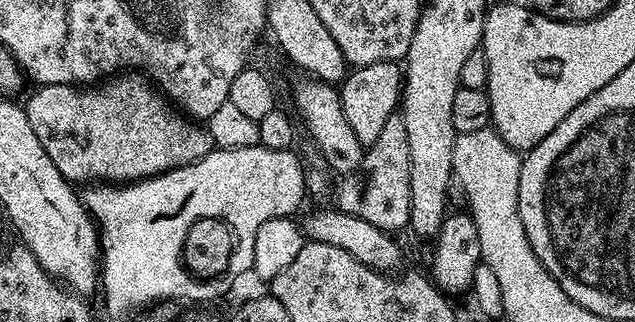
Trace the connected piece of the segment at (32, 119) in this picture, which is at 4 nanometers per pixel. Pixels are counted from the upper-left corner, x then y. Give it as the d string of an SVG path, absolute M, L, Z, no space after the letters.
M119 74L98 86L48 84L34 90L36 92L25 103L29 126L33 126L37 142L45 146L45 154L53 158L53 166L76 185L110 182L122 186L136 180L148 180L150 176L197 162L213 151L206 127L168 103L142 75Z

